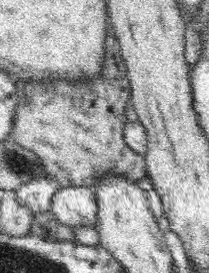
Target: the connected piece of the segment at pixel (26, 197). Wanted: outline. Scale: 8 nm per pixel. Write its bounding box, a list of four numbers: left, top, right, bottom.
[16,176,62,214]

